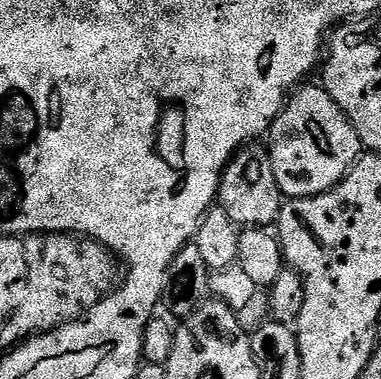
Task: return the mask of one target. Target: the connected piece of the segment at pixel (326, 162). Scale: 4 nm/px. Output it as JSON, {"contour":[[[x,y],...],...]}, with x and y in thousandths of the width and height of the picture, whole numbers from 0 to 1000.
{"contour":[[[848,224],[785,230],[748,269],[735,301],[714,319],[714,340],[698,364],[698,393],[709,412],[709,433],[719,433],[719,475],[730,475],[730,496],[748,525],[811,522],[835,517],[892,483],[924,435],[950,412],[945,361],[924,319],[906,306],[898,285],[850,240]]]}

